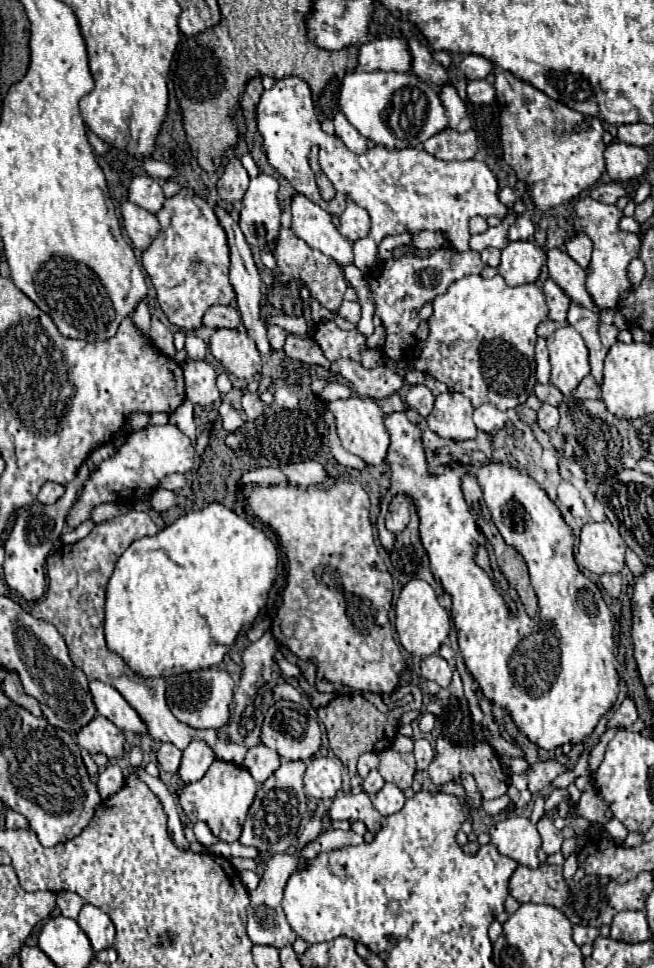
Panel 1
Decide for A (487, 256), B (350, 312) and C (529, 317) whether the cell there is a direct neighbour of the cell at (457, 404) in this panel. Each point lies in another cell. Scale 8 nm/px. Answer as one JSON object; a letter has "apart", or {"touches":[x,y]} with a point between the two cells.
{"A":"apart","B":"apart","C":{"touches":[463,395]}}

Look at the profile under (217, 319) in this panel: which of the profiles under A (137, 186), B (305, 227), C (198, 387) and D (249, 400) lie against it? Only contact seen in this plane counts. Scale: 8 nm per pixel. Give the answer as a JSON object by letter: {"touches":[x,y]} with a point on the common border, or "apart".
{"A":"apart","B":"apart","C":"apart","D":"apart"}

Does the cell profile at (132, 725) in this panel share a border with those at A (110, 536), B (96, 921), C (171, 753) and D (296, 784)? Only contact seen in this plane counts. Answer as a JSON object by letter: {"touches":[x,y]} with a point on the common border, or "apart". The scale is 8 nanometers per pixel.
{"A":{"touches":[126,701]},"B":"apart","C":"apart","D":"apart"}

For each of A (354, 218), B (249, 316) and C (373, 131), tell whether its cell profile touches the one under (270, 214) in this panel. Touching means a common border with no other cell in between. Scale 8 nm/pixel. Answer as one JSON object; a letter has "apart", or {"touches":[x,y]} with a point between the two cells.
{"A":"apart","B":{"touches":[244,237]},"C":"apart"}

